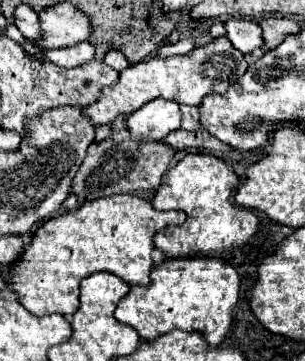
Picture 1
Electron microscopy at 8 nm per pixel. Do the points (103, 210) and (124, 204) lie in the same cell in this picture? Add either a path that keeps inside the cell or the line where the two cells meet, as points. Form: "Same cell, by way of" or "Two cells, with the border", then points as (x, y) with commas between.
Same cell, by way of (113, 209)

